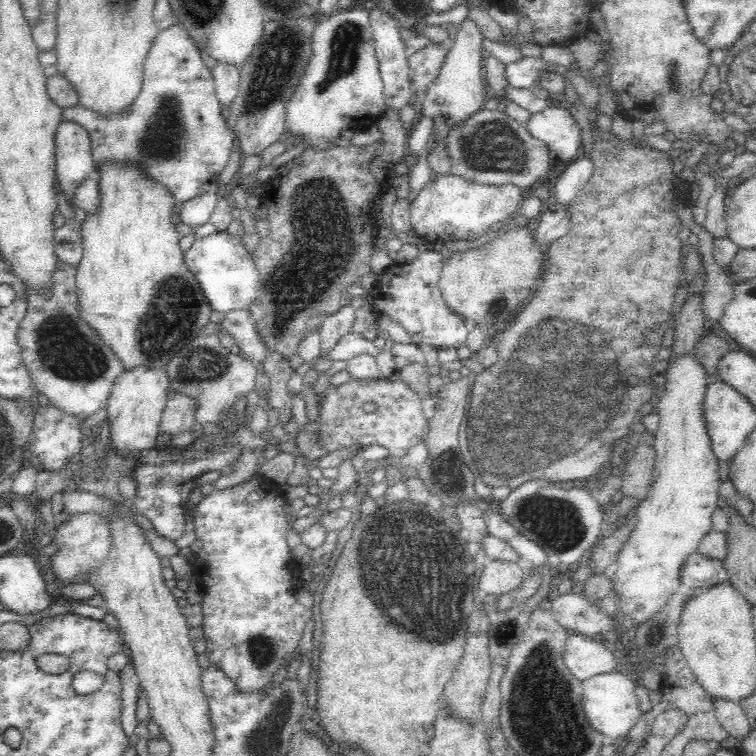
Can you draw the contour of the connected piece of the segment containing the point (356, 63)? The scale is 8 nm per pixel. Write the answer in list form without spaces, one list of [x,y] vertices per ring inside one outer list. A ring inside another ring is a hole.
[[[364,8],[323,16],[314,32],[314,56],[308,76],[286,105],[286,133],[303,136],[314,148],[329,148],[343,129],[366,129],[375,124],[385,106],[384,82],[376,57],[374,32]]]

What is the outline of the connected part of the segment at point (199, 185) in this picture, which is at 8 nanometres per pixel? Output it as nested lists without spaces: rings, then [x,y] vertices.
[[[175,23],[154,40],[143,66],[140,93],[126,108],[102,114],[81,104],[63,107],[61,120],[74,120],[89,132],[95,168],[105,161],[138,161],[143,164],[144,172],[165,184],[173,198],[182,203],[219,186],[218,176],[229,162],[236,138],[222,117],[213,75],[204,66],[201,56],[201,48],[188,31],[180,23]]]

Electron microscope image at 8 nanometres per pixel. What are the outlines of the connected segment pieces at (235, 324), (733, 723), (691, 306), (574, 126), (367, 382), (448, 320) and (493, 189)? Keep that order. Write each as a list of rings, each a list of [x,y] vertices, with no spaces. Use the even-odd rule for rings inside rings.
[[[248,309],[230,310],[225,313],[225,318],[220,325],[222,330],[224,329],[235,340],[235,349],[239,354],[247,354],[255,364],[263,362],[268,352],[267,346],[261,339]]]
[[[713,699],[718,722],[730,736],[734,736],[741,744],[750,734],[752,728],[744,709],[728,700]]]
[[[704,290],[685,299],[674,328],[672,355],[693,352],[696,342],[706,334],[703,295]]]
[[[567,105],[531,113],[525,125],[534,138],[546,144],[552,162],[572,162],[582,156],[584,146],[580,126]]]
[[[381,375],[379,378],[360,378],[357,383],[356,378],[351,378],[350,383],[340,386],[328,384],[324,398],[318,404],[316,424],[306,418],[296,436],[296,446],[298,452],[308,458],[309,463],[315,463],[328,452],[354,444],[361,446],[361,450],[370,444],[383,446],[388,450],[389,459],[394,459],[408,454],[412,446],[423,441],[428,426],[427,419],[426,408],[418,394],[401,377]],[[366,400],[373,400],[378,405],[378,410],[370,414],[364,412],[362,404]]]
[[[422,249],[410,264],[394,263],[385,268],[370,290],[375,314],[385,312],[395,318],[413,337],[414,346],[428,344],[436,348],[444,345],[458,348],[466,342],[468,322],[446,304],[438,287],[446,257],[445,252]]]
[[[452,173],[430,179],[409,204],[414,235],[429,242],[449,239],[476,238],[489,231],[495,223],[510,222],[517,217],[523,201],[522,190],[516,184],[478,184]]]

